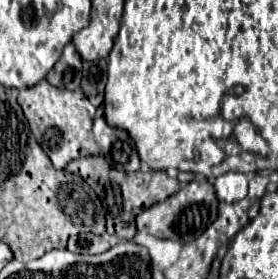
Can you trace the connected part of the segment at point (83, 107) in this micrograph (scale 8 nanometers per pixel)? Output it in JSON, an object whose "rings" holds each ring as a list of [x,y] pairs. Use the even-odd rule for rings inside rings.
{"rings":[[[43,79],[33,87],[21,89],[17,101],[29,121],[31,133],[35,135],[43,151],[49,155],[55,169],[65,169],[69,161],[79,159],[79,157],[99,155],[99,145],[95,143],[93,133],[91,133],[95,107],[89,103],[89,99],[85,97],[81,89],[69,91],[69,89],[53,87]]]}

